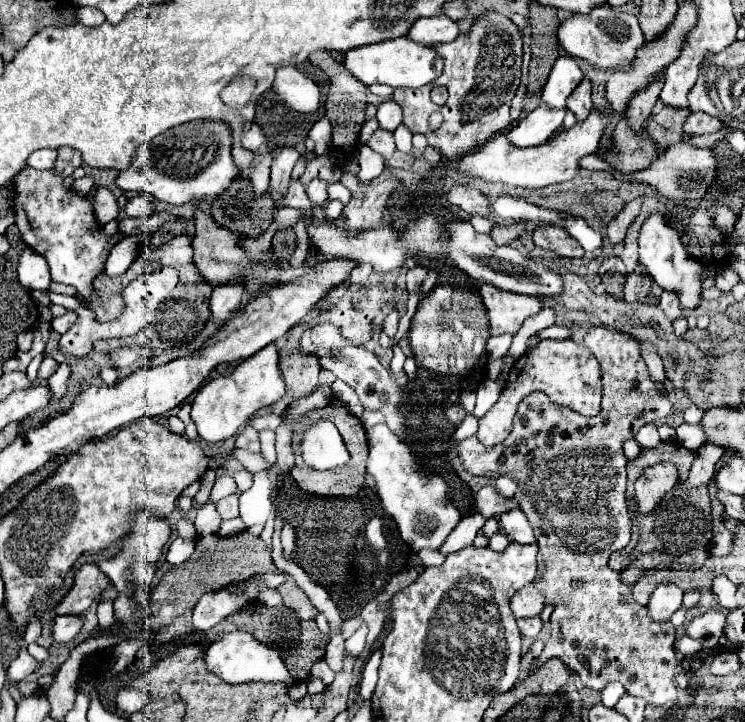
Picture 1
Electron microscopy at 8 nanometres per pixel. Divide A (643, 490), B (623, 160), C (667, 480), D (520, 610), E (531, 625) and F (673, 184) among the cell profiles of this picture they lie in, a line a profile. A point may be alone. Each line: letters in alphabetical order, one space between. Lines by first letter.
A C
B
D
E
F

